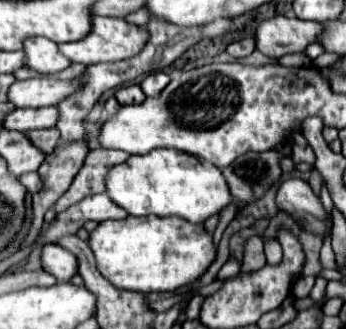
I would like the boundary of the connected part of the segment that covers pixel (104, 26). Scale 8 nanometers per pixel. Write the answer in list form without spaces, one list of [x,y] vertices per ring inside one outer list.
[[[94,16],[94,20],[92,20],[92,32],[86,38],[82,38],[78,42],[60,44],[58,48],[72,62],[80,62],[80,64],[90,66],[90,64],[98,64],[98,62],[116,62],[116,60],[132,58],[134,54],[138,54],[142,50],[144,44],[146,44],[146,30],[142,30],[142,26],[130,24],[124,18]]]

